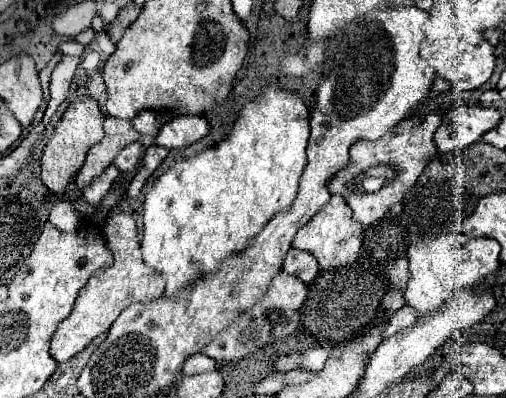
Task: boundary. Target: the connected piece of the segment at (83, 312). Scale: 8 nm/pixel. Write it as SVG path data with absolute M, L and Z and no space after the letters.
M121 212L123 216L111 216L103 228L105 242L109 250L113 252L113 266L97 270L87 286L79 292L73 312L57 326L51 342L51 356L55 356L57 362L69 360L75 354L79 354L93 338L101 336L111 328L115 318L133 302L139 300L153 300L159 298L165 292L165 280L163 274L155 272L153 268L145 266L141 256L141 240L137 232L137 224L131 214Z

